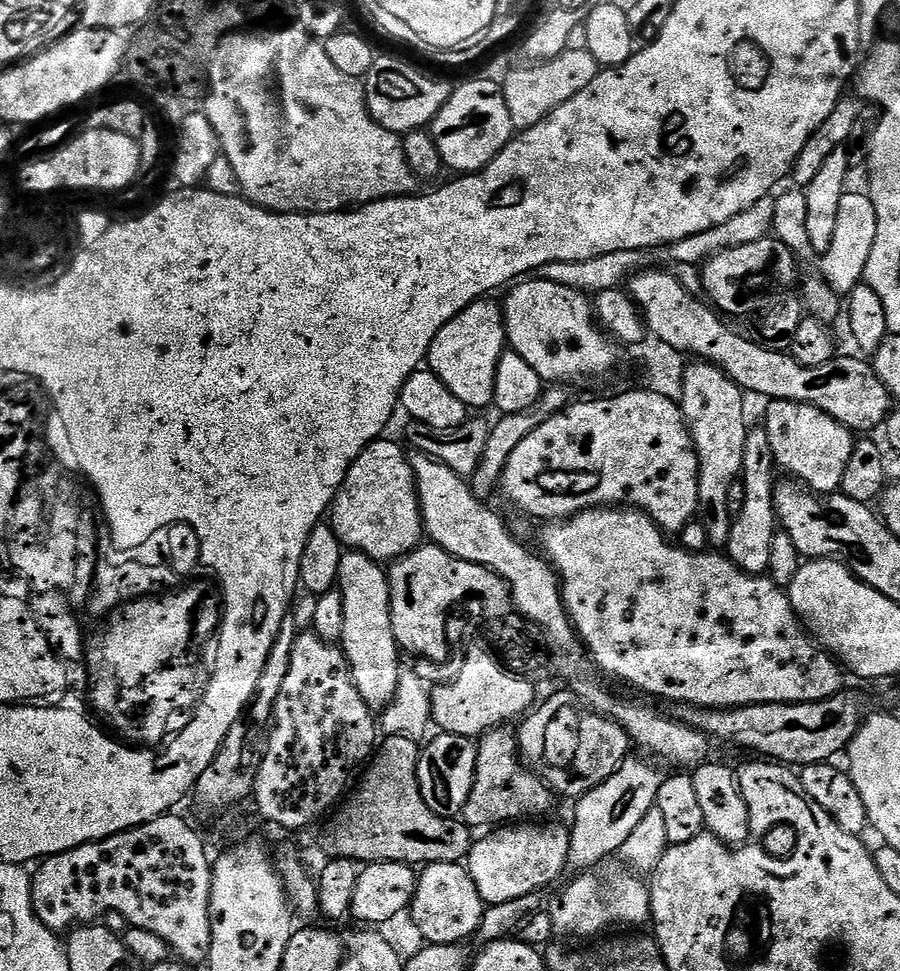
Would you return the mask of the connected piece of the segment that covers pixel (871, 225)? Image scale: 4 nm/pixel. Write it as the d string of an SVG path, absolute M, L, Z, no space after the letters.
M862 190L852 191L845 191L838 202L837 225L834 226L830 249L817 257L817 273L841 296L847 296L863 281L866 264L870 260L870 253L878 234L878 218L871 196Z

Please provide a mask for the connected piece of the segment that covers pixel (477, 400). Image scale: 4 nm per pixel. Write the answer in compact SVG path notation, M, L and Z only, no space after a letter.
M481 298L466 306L434 338L428 351L427 367L469 410L489 407L494 398L494 378L498 362L506 351L508 331L504 328L504 309L492 298Z

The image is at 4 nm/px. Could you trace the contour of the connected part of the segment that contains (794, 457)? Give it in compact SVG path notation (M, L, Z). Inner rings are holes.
M782 400L771 401L762 426L768 432L772 459L779 471L789 472L793 481L817 494L832 494L839 489L852 453L852 430L812 405Z

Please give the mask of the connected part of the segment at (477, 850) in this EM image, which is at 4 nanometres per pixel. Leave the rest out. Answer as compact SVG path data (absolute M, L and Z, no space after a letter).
M548 822L539 823L542 824L540 826L504 826L483 835L486 837L482 839L479 837L473 843L466 867L485 905L492 907L519 897L535 895L567 871L571 831L565 825L544 823Z

